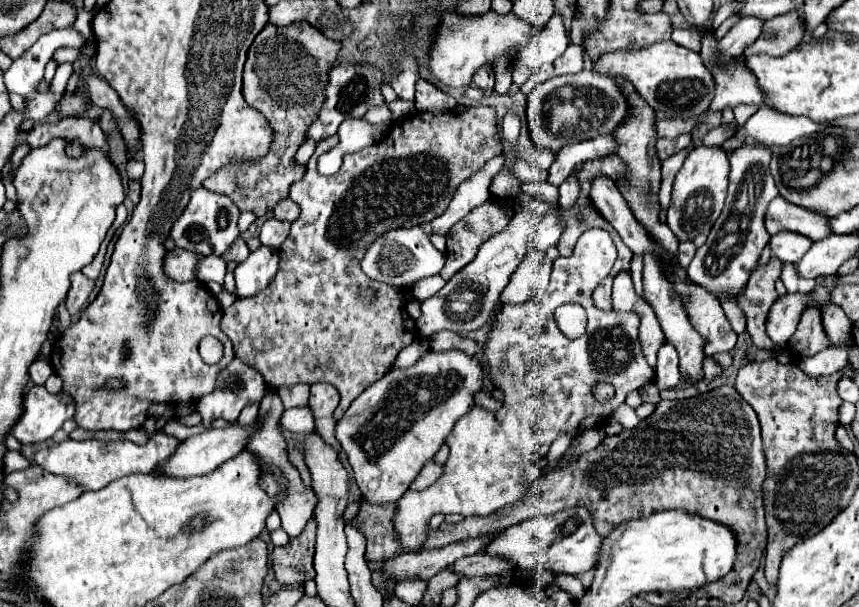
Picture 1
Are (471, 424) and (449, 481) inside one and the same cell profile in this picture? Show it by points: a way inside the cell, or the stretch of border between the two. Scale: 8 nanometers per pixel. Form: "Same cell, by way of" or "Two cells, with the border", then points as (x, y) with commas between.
Same cell, by way of (461, 455)

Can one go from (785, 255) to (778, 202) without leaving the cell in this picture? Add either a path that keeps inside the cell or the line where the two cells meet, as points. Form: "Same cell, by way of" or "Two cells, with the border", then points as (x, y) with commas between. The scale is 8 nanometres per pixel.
Two cells, with the border (771, 235), (779, 234), (783, 231), (790, 231), (793, 233), (803, 234), (805, 237), (808, 237), (810, 238), (810, 240), (813, 240), (813, 242)

